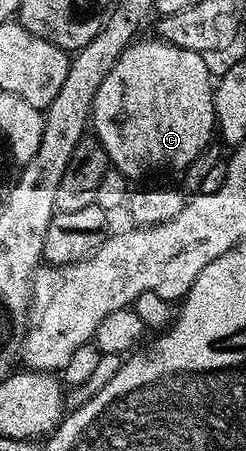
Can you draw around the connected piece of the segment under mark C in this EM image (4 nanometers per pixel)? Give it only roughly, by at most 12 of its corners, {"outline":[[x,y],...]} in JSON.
{"outline":[[134,41],[91,130],[130,180],[215,138],[202,55]]}

